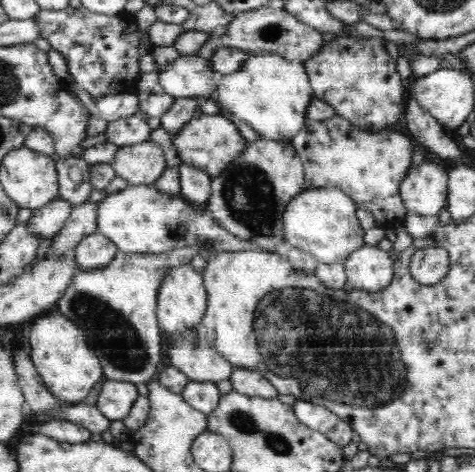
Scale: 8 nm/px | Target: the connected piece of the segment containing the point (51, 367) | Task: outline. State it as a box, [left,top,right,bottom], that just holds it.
[30,314,104,403]

